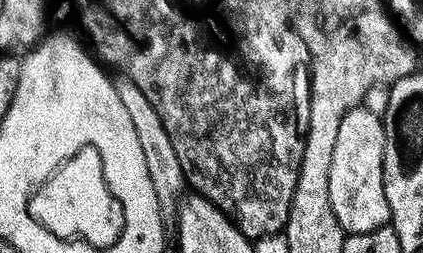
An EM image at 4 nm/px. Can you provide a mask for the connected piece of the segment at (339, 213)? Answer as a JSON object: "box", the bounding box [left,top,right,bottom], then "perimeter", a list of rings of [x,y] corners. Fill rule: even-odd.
{"box":[328,106,390,232],"perimeter":[[[359,106],[353,108],[340,122],[336,130],[336,150],[332,150],[332,170],[328,170],[328,198],[332,202],[332,214],[340,222],[343,232],[371,232],[390,224],[388,198],[384,194],[384,126],[382,116]]]}

